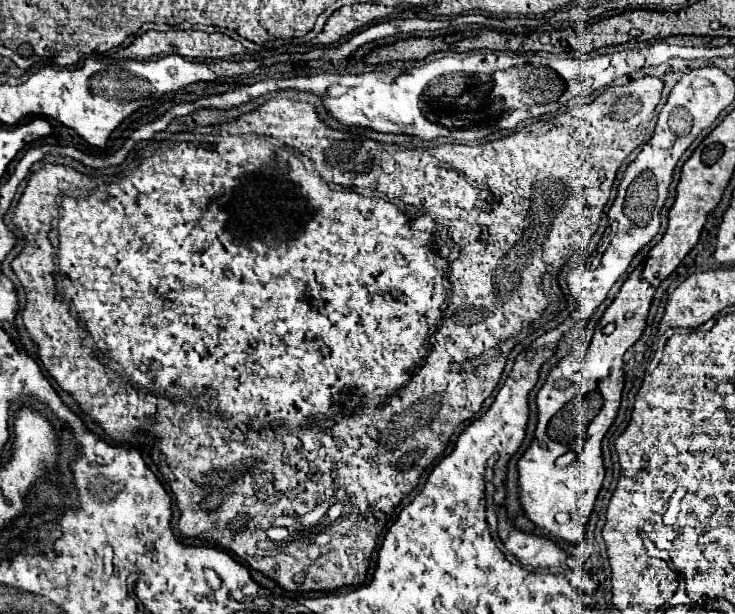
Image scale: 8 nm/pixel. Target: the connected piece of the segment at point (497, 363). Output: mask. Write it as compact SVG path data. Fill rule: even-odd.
M644 76L644 78L638 78L638 80L630 80L630 82L628 82L628 84L626 84L626 86L620 86L620 88L616 88L616 86L610 86L610 88L608 88L608 90L606 90L606 92L604 92L604 94L600 94L600 96L598 96L598 98L596 98L596 100L594 100L594 102L592 102L592 104L586 104L586 106L578 106L578 108L572 108L572 110L568 110L568 112L562 112L562 114L554 114L554 116L550 116L550 118L548 118L548 120L536 120L536 122L532 122L532 124L528 124L528 126L524 126L524 128L520 128L520 132L514 132L514 134L510 134L510 136L506 136L506 138L502 138L502 140L492 140L492 142L484 142L484 144L442 144L442 146L438 146L438 148L430 148L430 150L424 150L424 148L408 148L408 150L400 150L400 148L398 148L398 146L388 146L388 144L378 144L378 142L374 142L374 140L362 140L362 138L354 138L354 134L352 134L352 132L350 132L350 130L332 130L332 128L326 128L326 124L324 124L324 122L322 122L322 120L320 120L320 118L318 118L318 114L316 114L316 112L314 112L314 108L312 108L312 106L310 106L310 104L306 104L306 102L292 102L292 100L286 100L286 98L274 98L274 100L270 100L270 102L268 102L268 104L264 104L264 106L260 106L260 108L258 108L258 110L254 110L254 112L250 112L250 114L244 114L244 116L240 116L240 118L238 118L238 120L236 120L236 122L230 122L230 124L224 124L224 126L222 126L222 128L221 128L221 130L220 130L220 131L222 131L222 130L226 130L226 132L232 132L232 134L254 134L254 136L248 136L248 140L246 140L246 136L226 136L226 138L224 138L224 140L220 140L220 142L218 142L218 144L190 144L190 142L178 142L178 144L174 144L174 146L170 146L170 148L168 148L168 150L158 150L158 152L156 152L156 154L152 154L152 156L150 156L150 158L146 158L146 160L144 160L144 162L142 162L142 164L140 164L140 163L139 163L139 165L140 165L140 168L138 168L138 170L136 170L136 172L134 172L134 174L132 174L132 176L128 176L128 178L124 178L124 180L120 180L120 182L118 182L118 184L110 184L110 186L108 186L108 188L106 188L106 190L96 190L96 188L98 188L98 184L96 184L96 180L94 180L94 178L90 178L90 176L84 176L84 174L80 174L80 172L76 172L76 170L72 170L72 168L68 168L68 166L56 166L56 164L46 164L46 166L44 166L44 168L42 168L42 170L40 170L40 172L36 172L36 174L32 174L32 176L30 176L30 180L28 180L28 186L26 186L26 190L24 190L24 194L22 194L22 198L20 198L20 202L18 202L18 208L16 208L16 216L14 216L14 222L16 222L16 226L18 226L18 228L20 228L20 232L22 232L22 236L24 236L24 238L26 238L26 246L24 246L24 250L22 250L22 254L20 254L20 256L18 256L18 258L16 258L16 260L14 260L14 262L12 262L12 268L14 268L14 272L16 272L16 276L18 276L18 280L20 280L20 282L22 282L22 286L26 286L26 300L28 300L28 304L26 304L26 310L24 310L24 314L22 314L22 318L24 318L24 326L26 326L26 330L28 330L28 334L30 334L30 336L32 336L32 338L34 338L34 342L36 342L36 344L38 344L38 354L40 354L40 360L42 360L42 364L44 364L44 368L46 368L46 370L48 370L48 372L50 372L50 376L52 376L52 378L54 378L54 380L56 380L56 382L58 382L58 384L60 384L60 388L62 388L62 390L66 390L66 392L70 392L70 394L72 394L72 396L74 396L74 398L76 398L76 400L78 400L78 402L80 402L80 406L82 406L82 410L84 410L84 412L86 412L86 414L90 414L90 416L92 416L92 418L94 418L94 420L96 420L96 422L98 422L98 424L100 424L100 426L102 426L102 428L104 428L104 430L106 430L106 434L108 434L108 436L110 436L110 438L114 438L114 440L120 440L120 442L128 442L128 440L132 440L132 438L134 438L134 434L136 434L136 432L138 432L138 430L140 430L140 428L142 428L142 424L150 424L150 432L152 432L152 434L156 434L156 438L158 438L158 442L156 442L156 446L154 446L154 450L152 450L152 458L154 458L154 462L156 462L156 464L158 464L158 470L160 470L160 472L162 472L162 476L164 476L164 478L166 478L166 480L168 480L168 484L170 484L170 490L172 490L172 492L174 492L174 496L176 496L176 504L178 504L178 508L180 508L180 512L182 512L182 516L180 516L180 522L178 522L178 526L180 526L180 530L182 530L182 534L184 534L184 536L198 536L198 538L200 538L200 536L202 536L202 540L204 540L204 542L208 542L208 544L214 544L214 546L220 546L220 548L224 548L224 550L228 550L228 552L232 552L232 554L236 554L236 556L238 556L238 558L240 558L240 560L242 560L242 562L246 562L246 564L248 564L248 566L250 566L250 568L254 568L254 570L258 570L258 572L262 572L262 574L264 574L264 576L268 576L268 578L272 578L272 580L276 580L276 582L278 582L278 584L280 584L280 586L282 586L282 588L286 588L286 590L292 590L292 592L310 592L310 590L316 590L316 592L318 592L318 590L322 590L322 592L330 592L330 590L336 590L336 588L342 588L342 586L358 586L358 584L362 584L362 582L364 582L364 578L366 578L366 570L368 570L368 566L370 566L370 556L372 556L372 550L374 550L374 548L376 548L376 540L378 540L378 536L380 536L380 534L382 534L382 530L384 530L384 528L386 528L386 524L388 524L388 522L390 522L390 518L392 518L392 514L394 514L394 510L396 510L396 506L398 506L398 504L400 504L400 502L402 502L402 498L404 498L404 496L408 496L408 494L410 494L410 492L412 492L412 490L414 490L414 488L416 488L416 486L418 486L418 480L420 480L420 476L422 476L422 472L424 472L424 470L426 470L426 468L428 468L428 466L430 466L430 464L434 464L434 460L436 460L436 458L438 458L438 456L440 456L440 454L442 454L442 452L444 452L444 450L446 450L446 444L448 444L448 440L450 440L450 436L452 436L452 434L454 434L454 430L456 430L456 428L458 428L458 426L460 426L460 424L462 424L462 422L464 422L464 420L470 420L470 418L472 418L472 416L474 416L474 414L476 414L476 412L478 412L478 410L480 410L480 408L482 408L482 404L484 404L484 400L486 400L486 398L488 398L488 396L490 396L490 394L492 394L492 392L494 392L494 388L496 388L496 386L498 386L498 382L500 382L500 376L502 376L502 370L504 370L504 364L506 364L506 360L508 360L508 354L510 354L510 350L512 350L512 348L514 348L514 346L516 346L516 344L518 344L518 342L520 342L520 340L524 340L524 338L526 338L526 336L528 336L528 334L532 334L532 332L536 332L536 330L538 330L538 328L542 328L542 326L544 326L544 324L546 324L546 322L550 322L550 320L552 320L552 318L554 318L554 316L558 316L558 314L560 314L560 312L562 312L562 310L564 310L564 308L566 308L566 298L564 298L564 294L562 294L562 290L560 290L560 284L558 284L558 274L560 274L560 270L562 270L562 266L564 266L564 264L566 264L566 262L568 262L568 258L570 258L570 256L572 256L572 254L574 254L574 252L576 252L576 250L582 250L582 248L586 248L586 246L588 246L588 242L590 242L590 238L592 238L592 234L594 234L594 232L596 232L596 228L598 228L598 222L600 222L600 214L602 214L602 210L604 210L604 206L606 206L606 202L608 202L608 198L610 198L610 190L612 190L612 184L614 184L614 180L616 180L616 172L618 172L618 168L620 168L620 164L622 164L622 162L624 162L624 160L626 160L626 158L628 158L628 156L630 156L630 154L632 154L632 152L634 152L634 150L636 150L636 148L638 148L638 146L642 146L642 144L644 144L644 142L646 142L646 128L648 128L648 124L650 124L650 120L652 120L652 116L654 116L654 108L656 108L656 106L658 106L658 102L660 102L660 98L662 98L662 90L664 90L664 82L662 82L662 80L660 80L660 78L654 78L654 76ZM256 136L272 136L272 138L278 138L278 140L280 140L280 142L284 142L284 144L286 144L286 146L274 146L274 144L272 144L272 142L270 142L270 140L262 140L262 138L256 138ZM298 154L300 154L300 156L304 156L304 158L308 158L308 160L310 160L310 162L312 162L312 166L314 166L314 168L312 168L312 170L316 170L316 172L318 172L318 174L320 174L320 176L322 176L322 180L326 180L326 182L330 182L330 184L334 184L334 186L336 186L336 188L354 188L354 190L346 190L346 192L344 192L344 190L336 190L336 188L332 188L332 186L330 186L330 184L326 184L326 182L322 182L322 180L320 180L320 176L318 176L318 174L316 174L316 172L308 172L308 170L306 170L306 168L304 168L304 162L302 162L302 158L300 158L300 156L298 156ZM356 190L376 190L376 192L380 192L380 194L382 194L382 196L386 196L386 198L388 198L388 200L394 200L394 202L400 202L400 204L404 204L404 206L412 206L412 208L404 208L404 206L400 206L400 208L398 208L398 206L396 206L396 204L390 204L390 202L388 202L388 200L384 200L384 198L376 198L376 196L370 196L370 198L366 198L366 196L362 196L362 194L358 194L358 192L356 192ZM60 210L62 210L62 212L60 212L60 220L58 220L58 232L60 232L60 246L58 246L58 252L56 252L56 248L54 248L54 246L52 246L52 244L50 244L50 240L48 240L48 234L50 234L50 230L52 230L52 224L54 224L54 220L56 220L56 219L58 219L58 218L59 218L59 211L60 211ZM438 224L442 224L442 226L444 226L444 228L446 228L446 230L448 230L448 236L450 236L450 240L452 240L452 242L456 242L456 244L458 244L458 246L460 246L460 254L458 254L458 258L456 258L456 260L454 260L454 262L452 262L452 264L450 264L450 262L448 262L448 256L450 256L450 246L448 246L448 242L446 242L446 238L444 238L444 234L442 234L442 228L440 228L440 226L438 226ZM58 266L60 266L60 276L58 276L58 278L56 278L56 280L58 280L58 290L60 290L60 296L62 296L62 298L66 298L66 300L72 300L72 306L74 306L74 310L76 310L76 312L78 312L78 316L80 316L80 318L82 318L82 322L84 322L84 326L86 326L86 330L88 330L88 334L90 334L90 336L92 336L92 340L94 340L94 346L96 346L96 350L94 350L94 348L92 348L92 346L88 346L88 344L86 344L86 330L84 330L84 328L82 328L82 322L80 322L80 320L78 320L78 316L76 316L76 314L74 314L74 312L72 312L72 308L70 308L70 304L68 304L68 302L66 302L66 300L58 300L58 298L56 298L56 284L54 284L54 276L56 276L56 274L58 274ZM448 270L450 270L450 296L448 296L448 304L446 304L446 308L442 308L442 318L440 318L440 306L442 306L442 304L444 304L444 300L446 300L446 294L448 294L448 288L446 288L446 280L448 280ZM438 318L440 318L440 328L438 328L438 332L436 332L436 336L434 336L434 344L432 344L432 348L430 348L430 340L428 340L428 336L430 336L430 332L432 332L432 324L436 324L436 320L438 320ZM98 350L100 350L100 352L102 352L102 354L104 354L104 358L106 358L106 360L116 360L116 362L118 362L118 364L120 364L120 366L122 366L122 370L124 370L124 376L126 376L126 378L128 378L128 380L130 380L130 382L132 382L132 384L136 384L136 386L140 386L140 388L134 388L134 386L132 386L132 384L130 384L130 382L128 382L128 380L126 380L126 378L124 378L124 376L118 376L118 374L116 374L116 372L114 372L114 370L112 370L112 368L108 368L108 366L106 366L106 362L104 362L104 358L102 358L102 354L100 354L100 352L98 352ZM186 394L200 394L200 396L196 396L196 398L194 398L194 400L170 400L170 398L168 398L168 396L172 396L172 398L186 398ZM366 398L368 398L368 400L380 400L380 402L378 402L378 404L370 404L370 408L360 408L360 406L362 406L362 404L364 404L364 400L366 400ZM208 400L212 400L212 402L216 402L216 404L218 404L218 408L220 408L220 412L226 412L226 414L246 414L246 416L248 416L248 418L252 418L252 420L254 420L254 422L262 422L262 424L264 424L264 426L256 426L256 424L250 424L250 420L246 420L246 416L230 416L230 420L226 420L226 418L222 418L222 416L218 416L218 412L216 412L216 404L208 404ZM338 488L344 488L344 490L346 490L346 498L344 498L344 500L342 500L342 512L332 512L332 514L330 514L330 508L328 508L328 512L326 512L326 514L324 514L324 516L322 516L322 520L320 520L320 522L318 522L318 524L308 524L308 526L304 526L304 536L292 536L292 534L290 534L290 536L286 536L286 538L284 538L284 540L276 540L276 542L272 542L272 540L270 540L270 538L268 538L268 528L270 528L270 526L272 526L272 522L274 522L274 520L276 520L276 518L278 518L278 516L302 516L302 514L306 514L306 512L310 512L310 510L314 510L314 508L316 508L316 506L318 506L318 504L322 504L322 502L330 502L330 500L328 500L328 498L332 498L332 496L334 496L334 494L336 494L336 490L338 490ZM330 516L342 516L342 520L336 520L336 522L334 522L334 524L330 524Z

